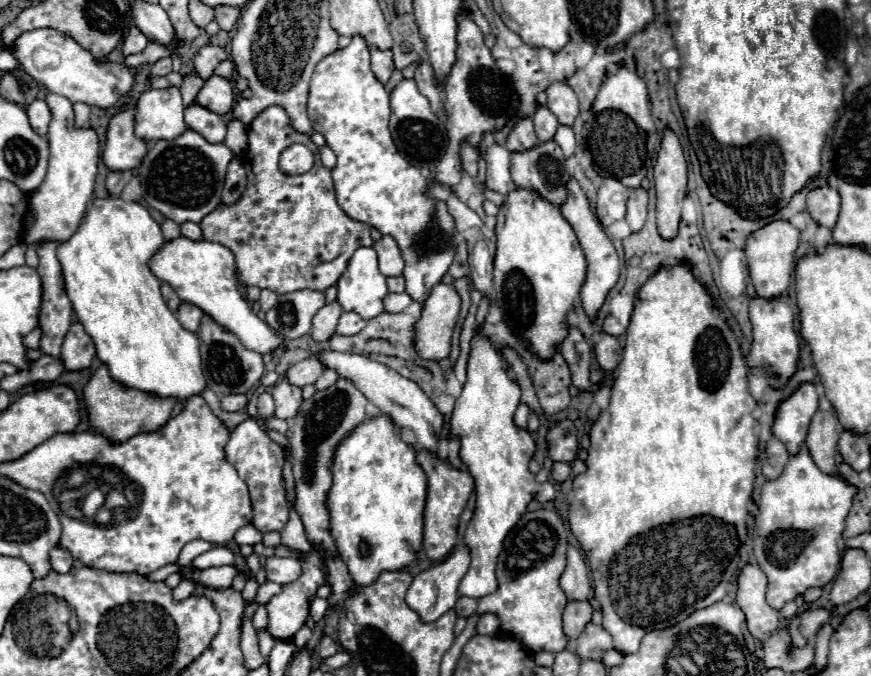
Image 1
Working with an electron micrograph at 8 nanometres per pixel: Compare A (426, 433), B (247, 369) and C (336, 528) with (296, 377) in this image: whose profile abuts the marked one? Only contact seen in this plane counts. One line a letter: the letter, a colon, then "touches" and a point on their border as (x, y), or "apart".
A: touches (319, 360)
B: apart
C: apart

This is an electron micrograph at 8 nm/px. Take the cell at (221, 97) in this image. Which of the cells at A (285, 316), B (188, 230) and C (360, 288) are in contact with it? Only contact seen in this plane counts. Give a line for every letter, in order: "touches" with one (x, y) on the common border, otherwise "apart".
A: apart
B: apart
C: apart

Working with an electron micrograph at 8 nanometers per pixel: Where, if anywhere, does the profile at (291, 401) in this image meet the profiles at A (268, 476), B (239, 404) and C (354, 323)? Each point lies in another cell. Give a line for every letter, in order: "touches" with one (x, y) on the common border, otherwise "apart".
A: apart
B: apart
C: apart

